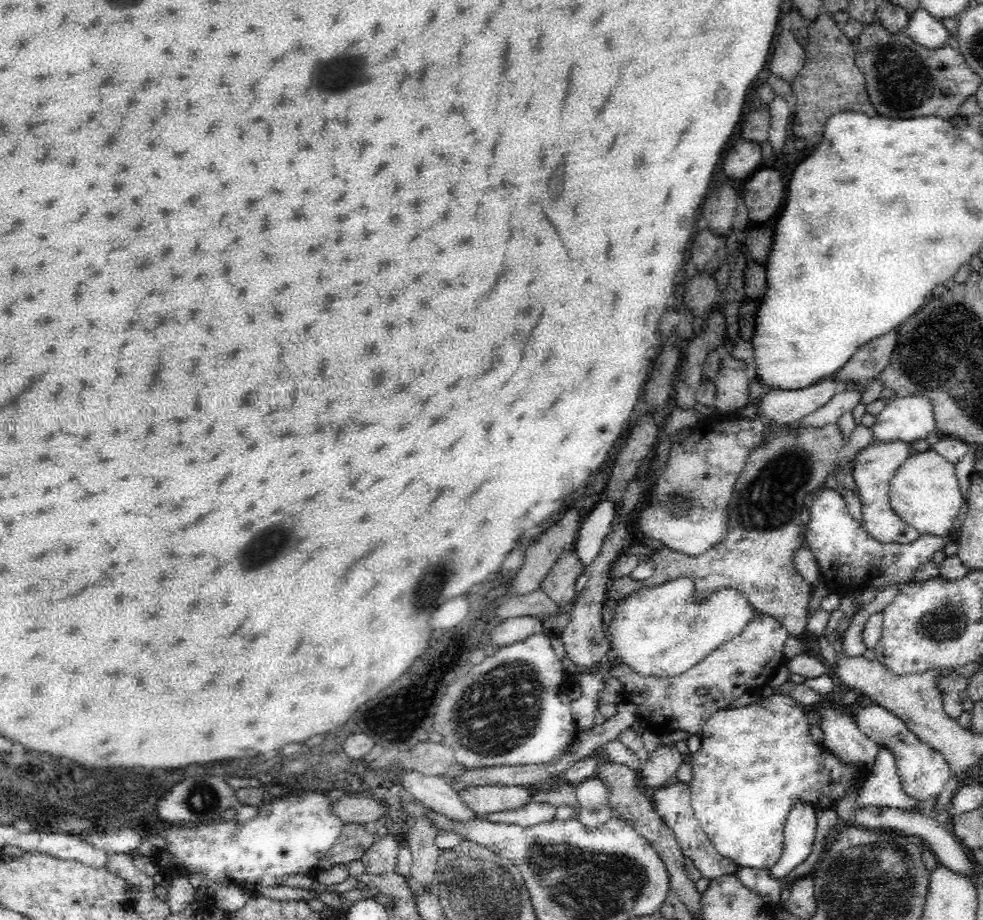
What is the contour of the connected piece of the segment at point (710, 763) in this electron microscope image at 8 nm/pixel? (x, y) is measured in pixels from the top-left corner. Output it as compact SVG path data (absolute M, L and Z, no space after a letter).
M776 692L768 698L758 698L750 706L716 710L704 724L702 748L688 758L692 766L692 808L696 820L704 828L714 848L744 868L772 868L784 854L786 818L796 800L804 800L818 808L838 806L850 790L862 790L862 778L868 776L866 766L844 766L840 760L808 732L804 720L804 706L784 692Z

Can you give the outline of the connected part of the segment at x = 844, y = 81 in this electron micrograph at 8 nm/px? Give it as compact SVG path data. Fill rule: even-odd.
M820 14L816 22L808 24L810 44L806 50L806 62L802 66L802 74L792 82L794 96L798 100L798 108L794 112L794 134L804 138L808 144L820 144L824 140L824 128L830 116L846 110L864 112L868 116L876 116L868 100L868 92L864 86L864 74L856 66L858 44L848 40L842 32L842 26L834 20L832 14Z

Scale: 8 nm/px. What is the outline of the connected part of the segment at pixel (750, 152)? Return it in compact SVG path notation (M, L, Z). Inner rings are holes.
M744 136L734 142L724 158L724 174L730 180L744 180L752 176L762 164L762 146L758 142L746 140Z

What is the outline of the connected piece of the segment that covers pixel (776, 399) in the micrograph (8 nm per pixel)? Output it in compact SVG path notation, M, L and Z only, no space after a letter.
M832 378L806 390L770 388L770 392L758 402L758 416L766 424L792 424L828 404L836 392L840 392L840 386Z

